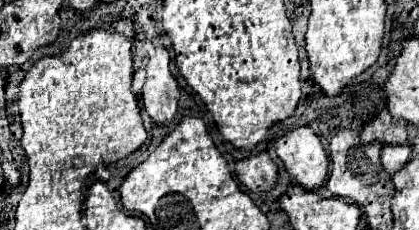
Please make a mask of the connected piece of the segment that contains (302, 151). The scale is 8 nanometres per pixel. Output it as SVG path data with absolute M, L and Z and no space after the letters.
M308 125L290 129L278 137L276 153L292 181L300 183L304 189L316 189L326 181L328 155Z

